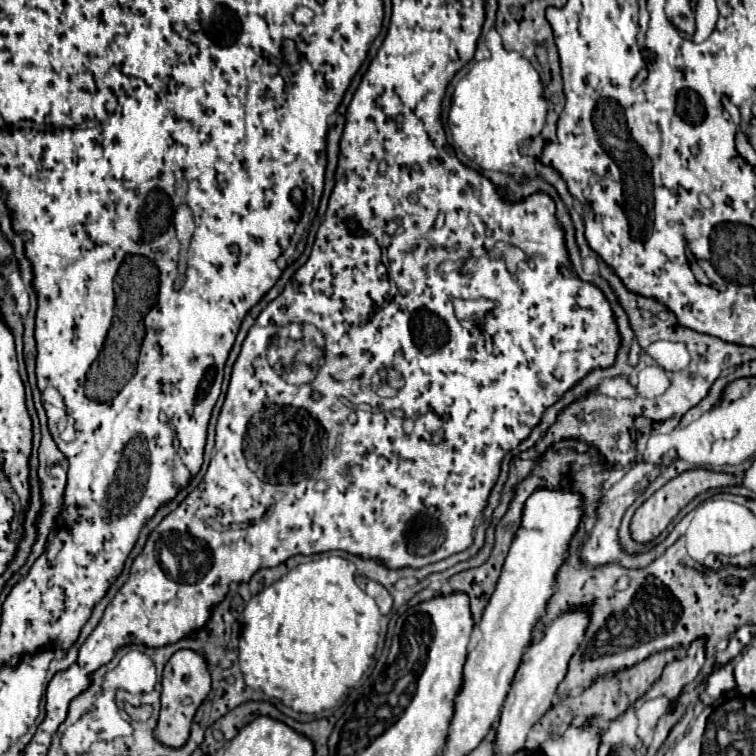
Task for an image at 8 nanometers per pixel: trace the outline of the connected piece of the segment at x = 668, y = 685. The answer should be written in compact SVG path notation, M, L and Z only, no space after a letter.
M696 638L694 642L690 642L686 656L672 660L664 668L660 680L656 680L654 686L648 690L648 696L664 694L664 696L672 696L672 700L674 700L680 694L680 690L698 676L702 664L704 664L704 648L706 648L704 638Z

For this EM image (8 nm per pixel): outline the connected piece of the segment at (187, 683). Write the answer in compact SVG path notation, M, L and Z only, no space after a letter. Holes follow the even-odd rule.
M194 650L174 652L164 666L164 676L162 676L162 710L156 726L156 736L162 744L178 748L180 744L184 744L184 740L188 740L192 716L196 708L202 704L202 700L208 696L208 692L210 692L210 672L206 658ZM186 698L190 698L190 704L184 704Z

